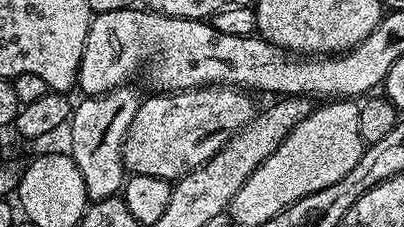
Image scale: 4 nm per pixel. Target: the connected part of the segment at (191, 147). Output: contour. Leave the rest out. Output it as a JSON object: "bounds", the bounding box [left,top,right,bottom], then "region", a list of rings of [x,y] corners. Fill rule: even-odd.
{"bounds":[122,87,256,181],"region":[[[193,87],[191,91],[164,91],[150,93],[139,102],[136,117],[132,119],[130,132],[122,146],[122,166],[130,175],[160,177],[177,181],[192,169],[204,165],[235,135],[240,128],[253,119],[256,106],[245,90],[236,87]]]}

